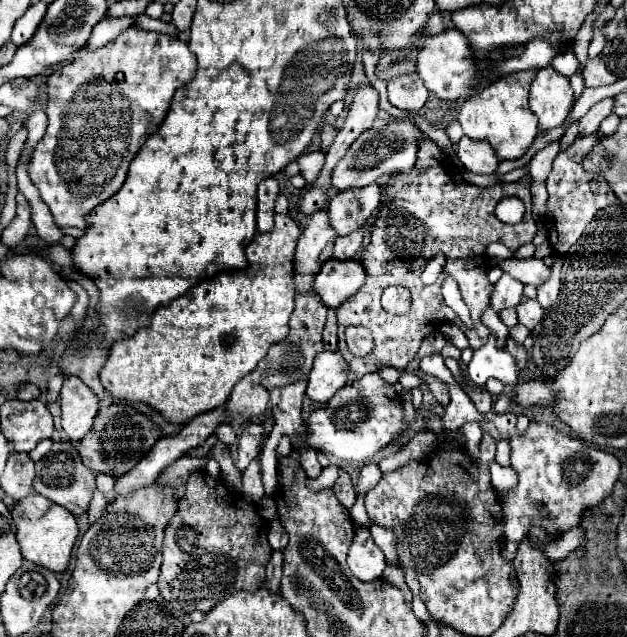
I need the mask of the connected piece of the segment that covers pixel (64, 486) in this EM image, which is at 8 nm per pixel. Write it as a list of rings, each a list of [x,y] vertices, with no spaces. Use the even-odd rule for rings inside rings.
[[[65,446],[65,450],[51,450],[47,456],[43,456],[37,464],[35,464],[35,470],[37,470],[37,476],[33,480],[33,488],[53,500],[55,504],[61,504],[65,506],[67,510],[71,510],[75,516],[87,512],[87,506],[89,506],[89,500],[91,500],[91,494],[95,490],[95,474],[85,468],[79,452],[75,450],[75,446]]]

